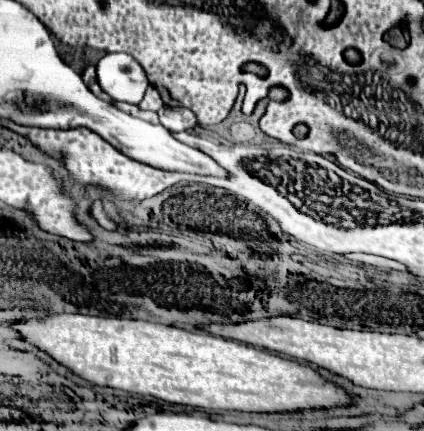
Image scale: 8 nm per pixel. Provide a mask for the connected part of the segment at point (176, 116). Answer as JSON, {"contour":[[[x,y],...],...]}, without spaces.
{"contour":[[[164,105],[158,113],[160,113],[160,123],[168,131],[188,131],[188,129],[196,127],[196,115],[190,113],[190,109]]]}

